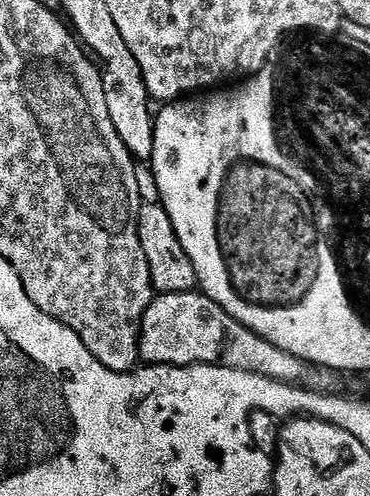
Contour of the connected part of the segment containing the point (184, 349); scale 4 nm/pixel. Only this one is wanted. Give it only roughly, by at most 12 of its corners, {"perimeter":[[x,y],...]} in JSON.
{"perimeter":[[201,291],[155,295],[147,365],[218,364],[326,390],[331,373],[272,346]]}

